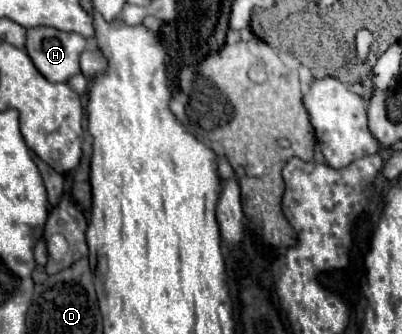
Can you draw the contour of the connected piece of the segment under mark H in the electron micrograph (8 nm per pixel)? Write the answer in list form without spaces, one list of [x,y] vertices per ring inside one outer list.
[[[37,27],[27,31],[29,57],[47,81],[67,81],[81,73],[79,57],[87,49],[87,39],[77,33],[63,33],[53,27]]]

